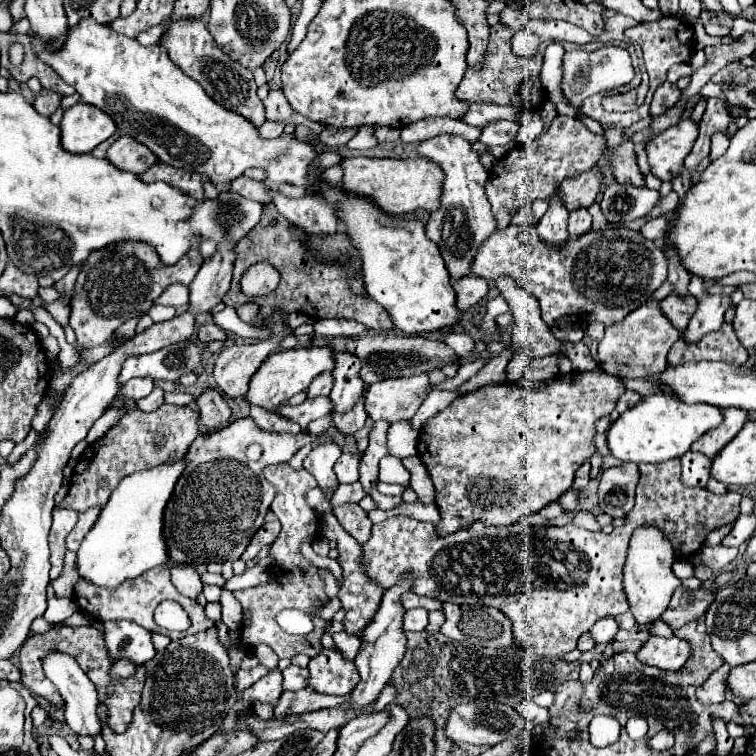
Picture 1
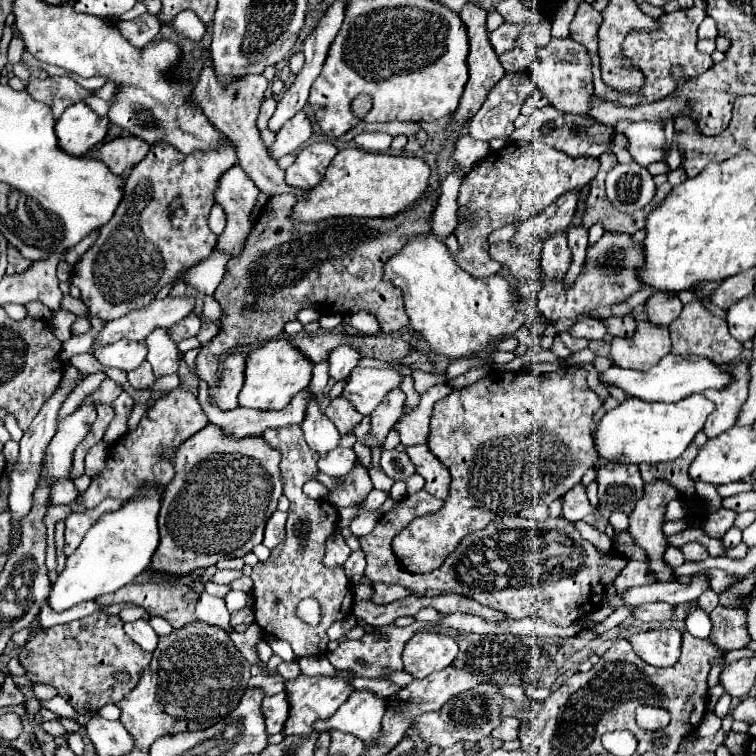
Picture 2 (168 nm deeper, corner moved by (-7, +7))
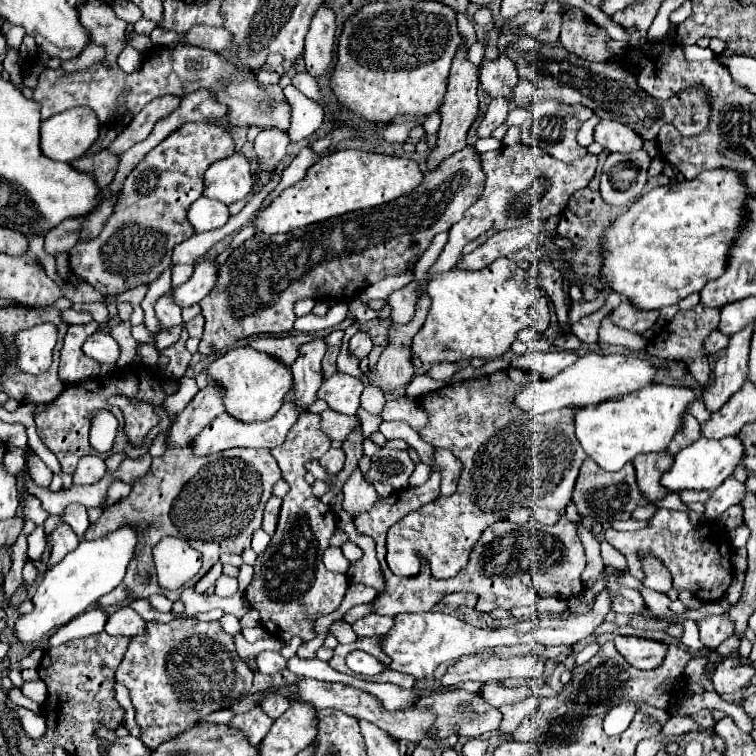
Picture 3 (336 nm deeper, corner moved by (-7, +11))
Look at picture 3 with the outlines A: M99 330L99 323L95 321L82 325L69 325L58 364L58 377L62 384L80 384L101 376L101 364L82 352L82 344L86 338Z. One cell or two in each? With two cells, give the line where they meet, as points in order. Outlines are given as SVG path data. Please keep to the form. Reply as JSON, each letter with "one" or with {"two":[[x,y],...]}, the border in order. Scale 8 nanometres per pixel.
{"A":"one"}

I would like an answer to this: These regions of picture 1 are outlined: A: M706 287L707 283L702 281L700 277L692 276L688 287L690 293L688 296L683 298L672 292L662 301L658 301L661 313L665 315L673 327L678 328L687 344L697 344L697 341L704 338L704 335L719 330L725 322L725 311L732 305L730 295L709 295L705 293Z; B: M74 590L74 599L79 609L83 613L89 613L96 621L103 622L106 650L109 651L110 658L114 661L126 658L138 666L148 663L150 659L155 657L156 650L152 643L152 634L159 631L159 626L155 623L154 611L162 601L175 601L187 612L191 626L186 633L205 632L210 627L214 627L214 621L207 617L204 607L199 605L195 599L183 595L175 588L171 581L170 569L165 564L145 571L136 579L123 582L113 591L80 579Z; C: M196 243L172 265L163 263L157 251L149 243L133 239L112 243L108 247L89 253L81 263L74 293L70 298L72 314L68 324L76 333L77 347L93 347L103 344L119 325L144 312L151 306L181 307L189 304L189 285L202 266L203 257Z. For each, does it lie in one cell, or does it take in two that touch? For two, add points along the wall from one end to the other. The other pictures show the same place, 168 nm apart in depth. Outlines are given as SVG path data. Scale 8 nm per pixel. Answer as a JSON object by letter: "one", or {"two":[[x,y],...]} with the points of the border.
{"A":{"two":[[689,294],[696,300],[696,308],[682,332]]},"B":{"two":[[103,622],[126,619],[140,624],[151,634]]},"C":{"two":[[187,286],[180,282],[172,283],[152,303],[153,305]]}}

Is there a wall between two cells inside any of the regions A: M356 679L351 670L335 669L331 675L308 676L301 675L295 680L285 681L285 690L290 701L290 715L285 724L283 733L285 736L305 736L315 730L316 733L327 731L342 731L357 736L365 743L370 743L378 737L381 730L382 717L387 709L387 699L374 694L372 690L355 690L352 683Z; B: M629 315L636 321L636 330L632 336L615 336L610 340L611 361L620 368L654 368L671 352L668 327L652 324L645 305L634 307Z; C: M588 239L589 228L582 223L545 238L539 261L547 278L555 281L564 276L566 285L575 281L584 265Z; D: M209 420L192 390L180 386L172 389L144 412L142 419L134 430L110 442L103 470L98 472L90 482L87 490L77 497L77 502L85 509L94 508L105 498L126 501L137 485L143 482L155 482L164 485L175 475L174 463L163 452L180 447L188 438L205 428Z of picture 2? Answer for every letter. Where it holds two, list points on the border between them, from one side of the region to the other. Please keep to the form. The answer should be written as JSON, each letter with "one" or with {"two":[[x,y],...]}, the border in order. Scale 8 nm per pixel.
{"A":{"two":[[355,690],[328,717],[319,717],[311,725],[313,729]]},"B":"one","C":{"two":[[565,231],[567,246],[572,256],[565,275]]},"D":"one"}

